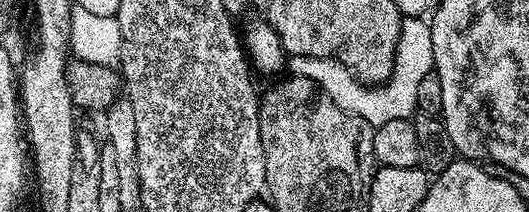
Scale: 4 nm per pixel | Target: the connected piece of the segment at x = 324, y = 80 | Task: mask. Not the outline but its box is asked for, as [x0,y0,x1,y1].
[285,16,434,128]

